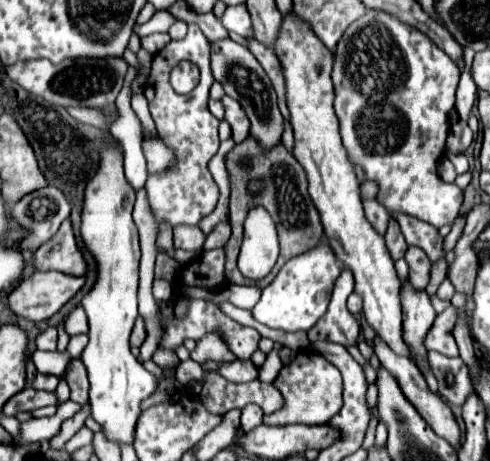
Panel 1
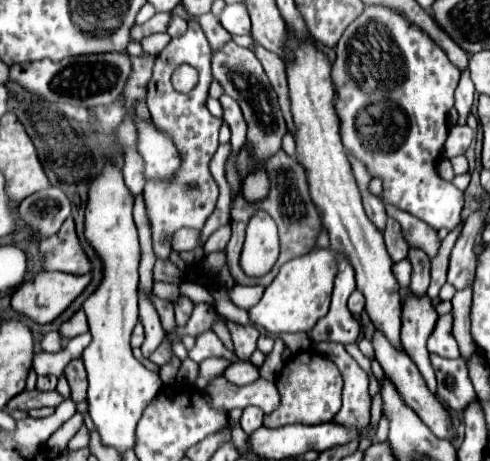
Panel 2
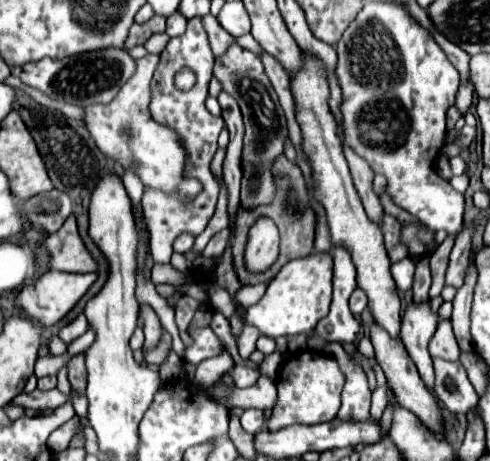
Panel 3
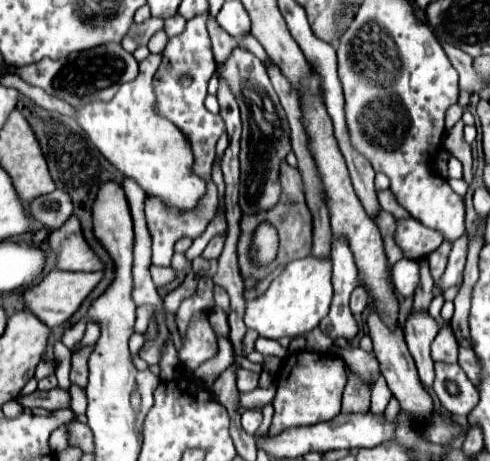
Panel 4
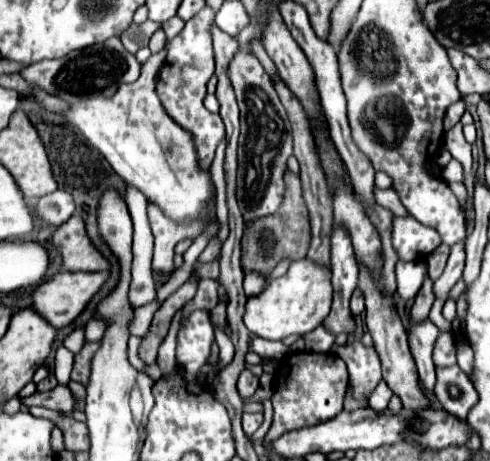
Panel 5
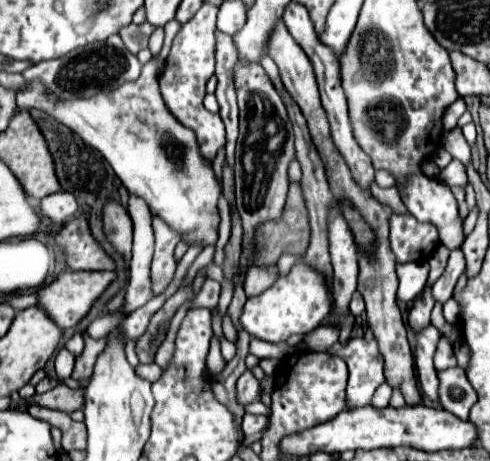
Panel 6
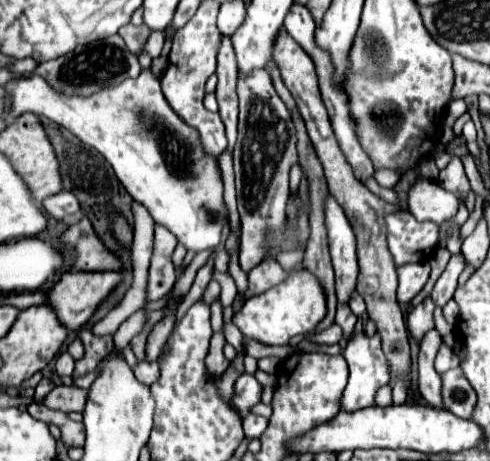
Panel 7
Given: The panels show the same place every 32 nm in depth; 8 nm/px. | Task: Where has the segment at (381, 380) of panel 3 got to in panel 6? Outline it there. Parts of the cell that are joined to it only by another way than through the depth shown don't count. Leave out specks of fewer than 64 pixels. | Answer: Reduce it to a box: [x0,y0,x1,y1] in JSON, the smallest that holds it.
[372,384,392,408]

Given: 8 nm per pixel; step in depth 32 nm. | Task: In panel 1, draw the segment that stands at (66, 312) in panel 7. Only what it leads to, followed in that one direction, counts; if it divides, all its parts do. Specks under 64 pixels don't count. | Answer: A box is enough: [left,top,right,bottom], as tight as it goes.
[8,272,86,322]

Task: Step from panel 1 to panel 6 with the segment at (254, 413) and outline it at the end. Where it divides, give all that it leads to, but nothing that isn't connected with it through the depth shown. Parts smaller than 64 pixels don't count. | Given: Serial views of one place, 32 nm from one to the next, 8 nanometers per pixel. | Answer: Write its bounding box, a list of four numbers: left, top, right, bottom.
[242,414,268,436]

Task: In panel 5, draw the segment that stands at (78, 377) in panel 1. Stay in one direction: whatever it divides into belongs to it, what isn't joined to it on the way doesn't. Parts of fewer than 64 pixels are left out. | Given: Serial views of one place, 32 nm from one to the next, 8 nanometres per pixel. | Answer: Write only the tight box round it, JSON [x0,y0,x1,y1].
[72,342,100,384]

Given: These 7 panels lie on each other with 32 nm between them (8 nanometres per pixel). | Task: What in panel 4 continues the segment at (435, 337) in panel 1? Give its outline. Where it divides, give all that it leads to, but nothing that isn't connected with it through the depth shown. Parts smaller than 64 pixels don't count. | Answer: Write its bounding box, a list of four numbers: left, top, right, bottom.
[432,326,458,364]

